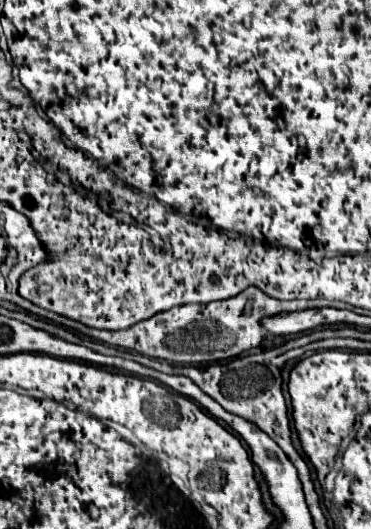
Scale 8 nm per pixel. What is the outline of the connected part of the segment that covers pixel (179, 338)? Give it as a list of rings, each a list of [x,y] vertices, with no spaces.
[[[246,288],[242,294],[230,298],[230,300],[218,300],[210,304],[184,304],[176,306],[166,312],[158,312],[150,320],[142,320],[128,330],[118,332],[100,332],[96,328],[84,326],[76,320],[70,320],[60,314],[52,314],[46,310],[42,318],[54,320],[56,324],[62,324],[66,328],[74,328],[86,336],[92,336],[104,344],[128,348],[146,356],[162,358],[172,364],[200,364],[200,362],[218,362],[226,358],[234,358],[246,350],[258,348],[266,336],[268,330],[262,326],[262,318],[274,318],[280,314],[288,314],[294,310],[308,310],[308,308],[324,308],[330,302],[326,300],[290,300],[282,302],[276,298],[270,298],[262,294],[258,288]]]

